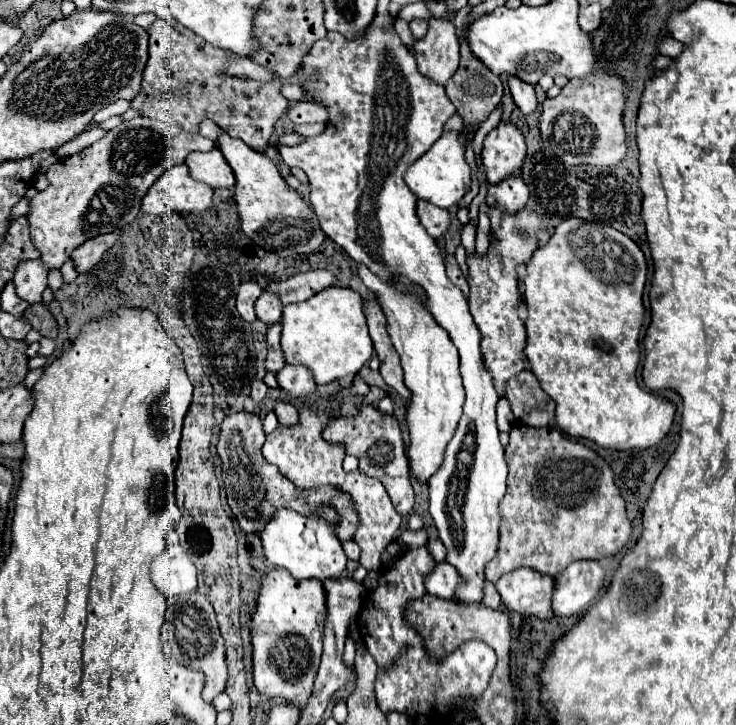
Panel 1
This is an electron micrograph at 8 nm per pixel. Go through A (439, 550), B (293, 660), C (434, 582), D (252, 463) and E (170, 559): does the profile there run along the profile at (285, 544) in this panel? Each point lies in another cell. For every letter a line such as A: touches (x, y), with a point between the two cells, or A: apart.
A: apart
B: touches (299, 578)
C: apart
D: touches (308, 514)
E: apart

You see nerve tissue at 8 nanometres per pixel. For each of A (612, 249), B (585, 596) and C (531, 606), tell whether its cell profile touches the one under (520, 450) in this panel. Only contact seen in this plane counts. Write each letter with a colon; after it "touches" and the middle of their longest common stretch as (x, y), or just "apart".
A: touches (568, 435)
B: touches (579, 559)
C: touches (525, 566)

